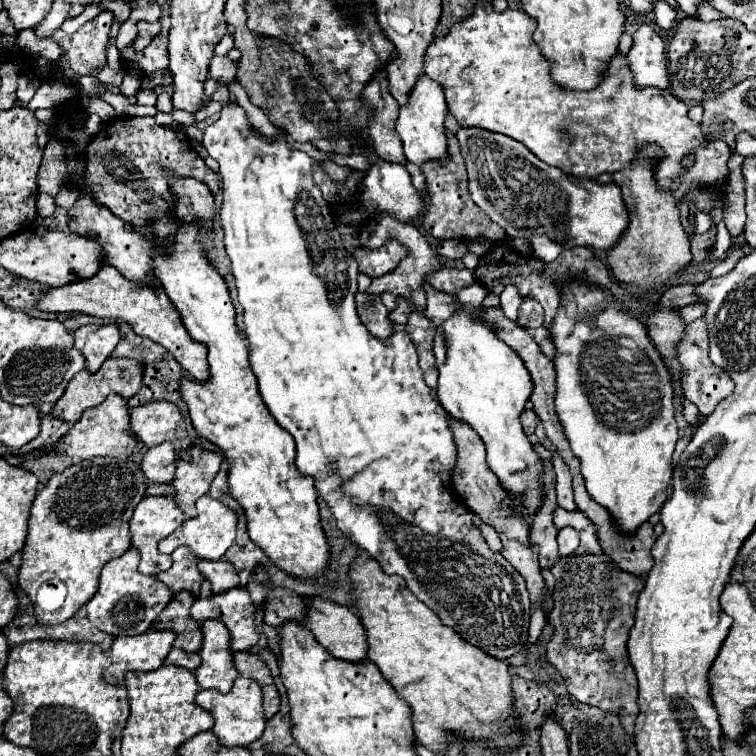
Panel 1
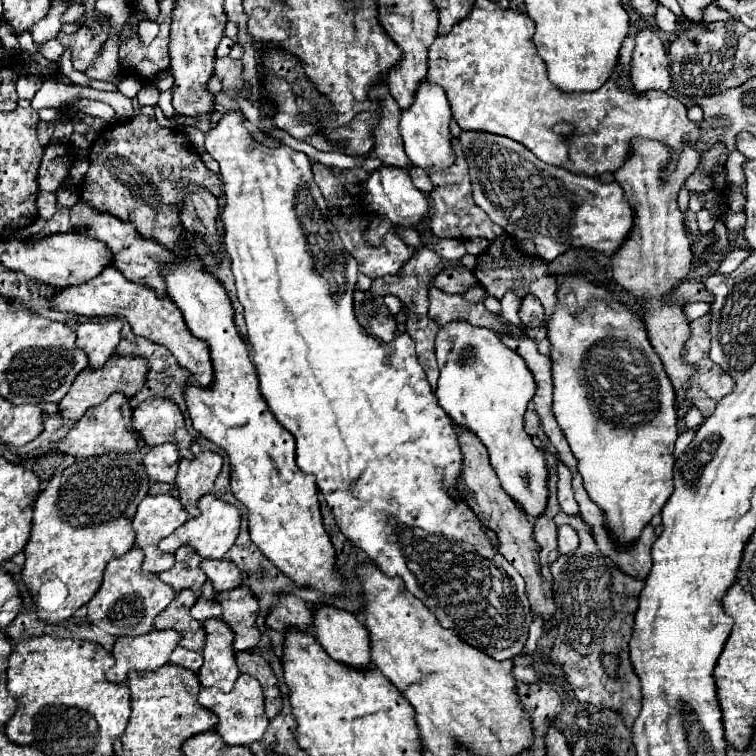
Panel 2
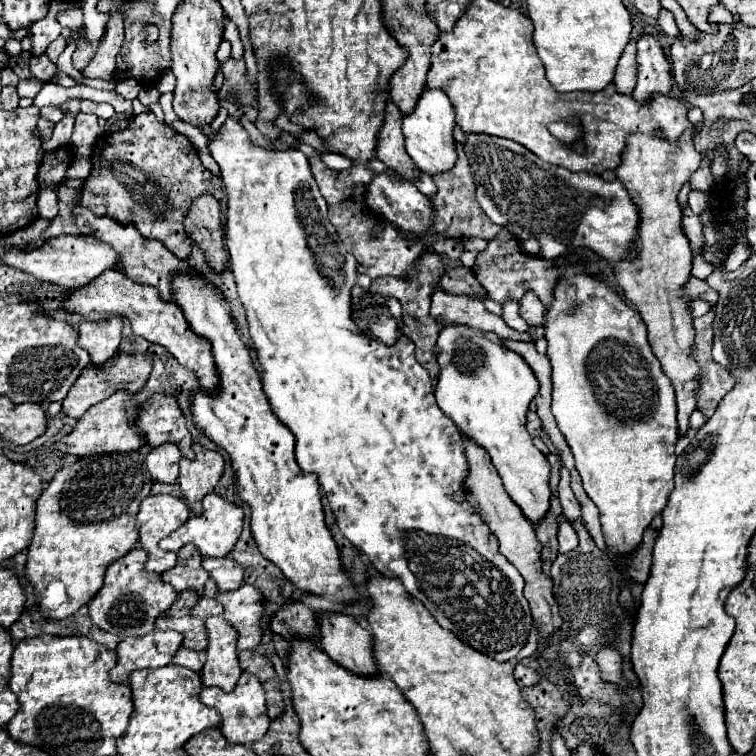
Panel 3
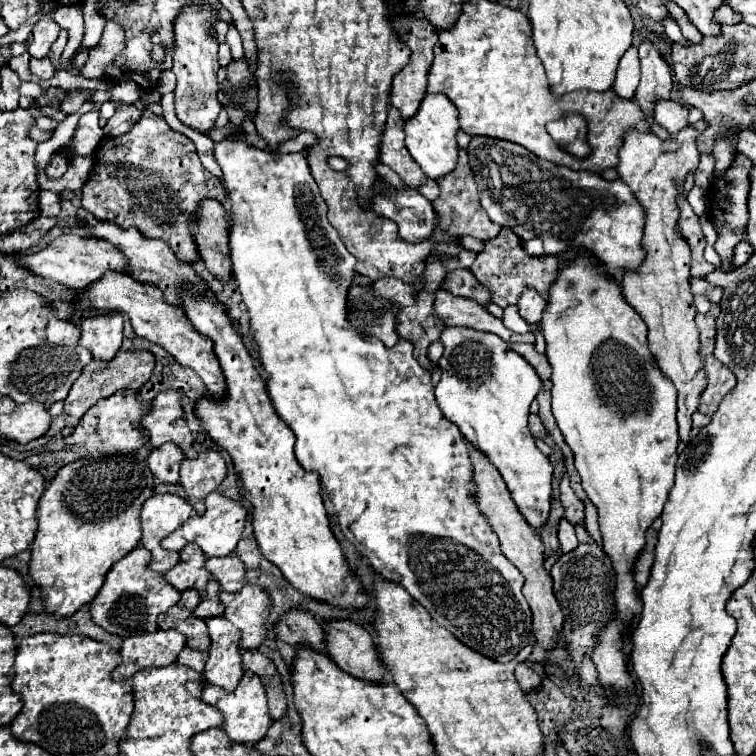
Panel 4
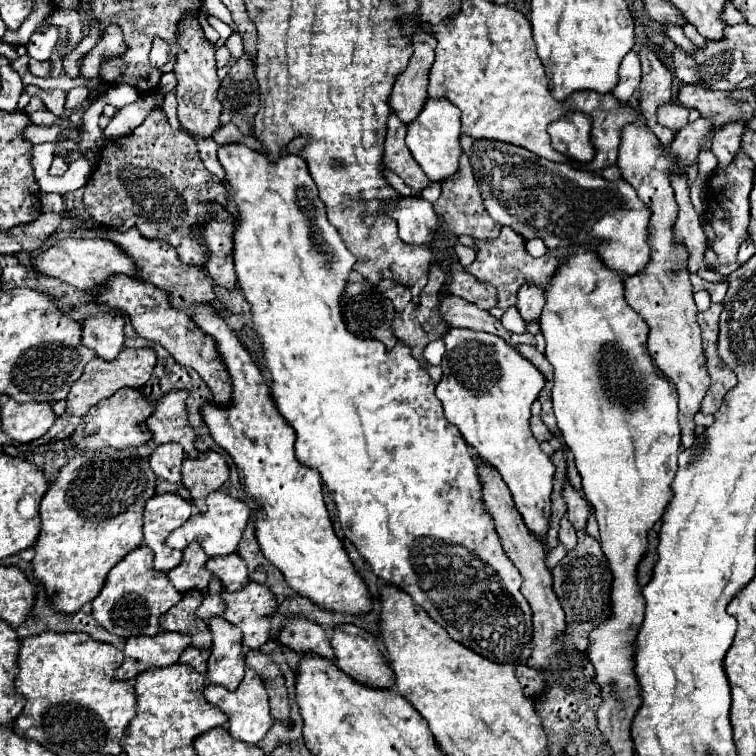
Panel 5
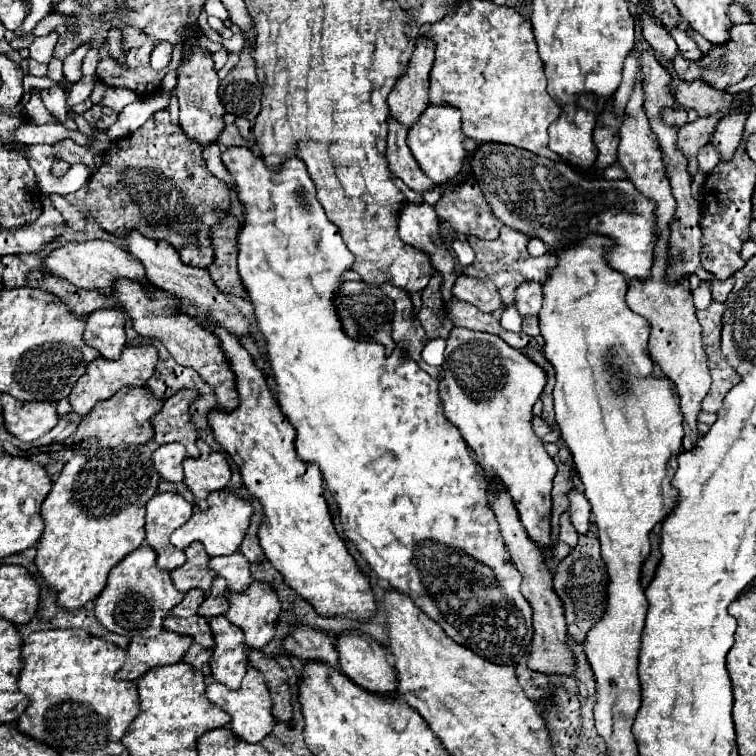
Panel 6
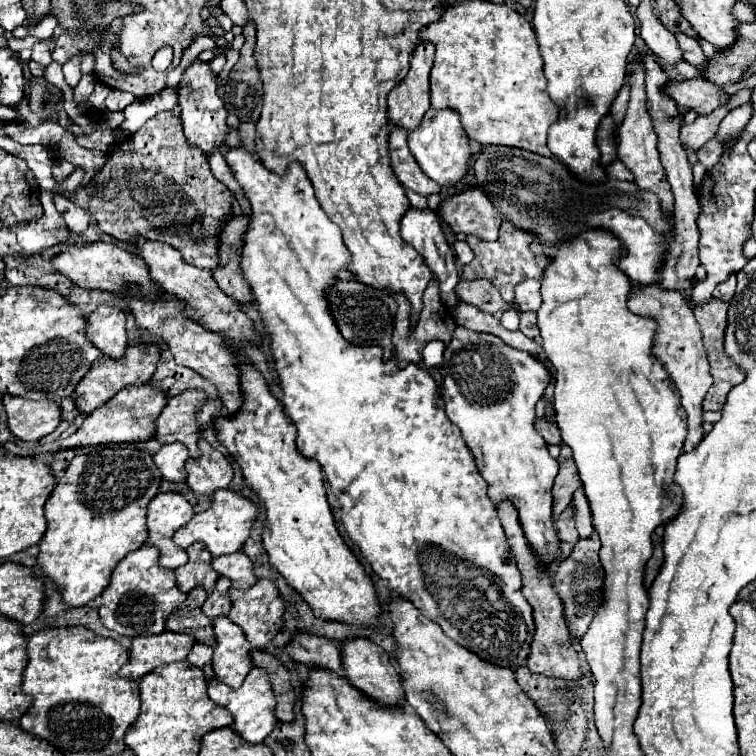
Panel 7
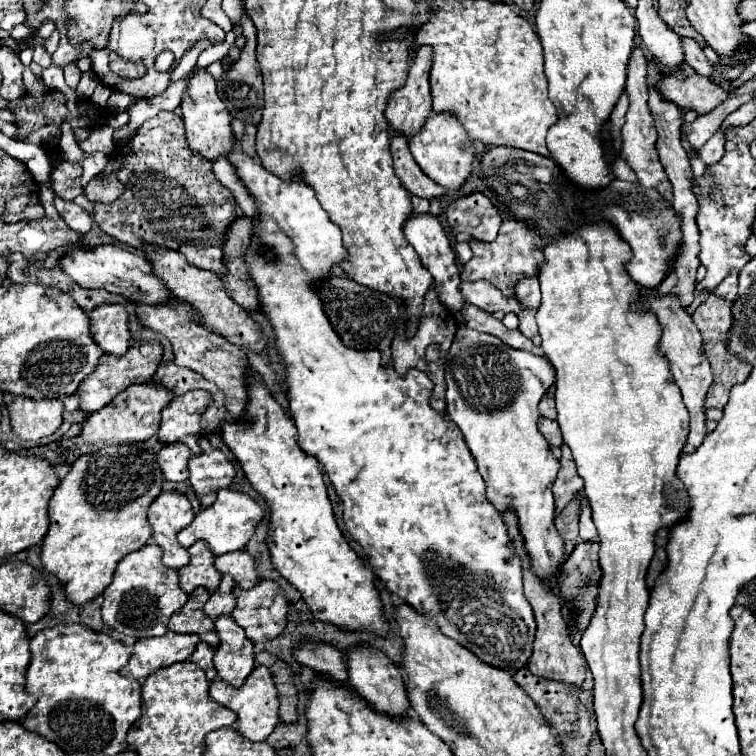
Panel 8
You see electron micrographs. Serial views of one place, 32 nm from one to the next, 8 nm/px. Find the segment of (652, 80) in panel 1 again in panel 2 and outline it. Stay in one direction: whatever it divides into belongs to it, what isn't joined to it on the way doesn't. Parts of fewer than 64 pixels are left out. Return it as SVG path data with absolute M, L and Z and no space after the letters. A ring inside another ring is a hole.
M642 28L636 34L636 46L632 52L630 68L632 68L632 82L634 82L636 92L646 92L650 88L654 88L654 90L668 90L670 88L672 78L668 72L668 54L666 54L666 48L654 28Z

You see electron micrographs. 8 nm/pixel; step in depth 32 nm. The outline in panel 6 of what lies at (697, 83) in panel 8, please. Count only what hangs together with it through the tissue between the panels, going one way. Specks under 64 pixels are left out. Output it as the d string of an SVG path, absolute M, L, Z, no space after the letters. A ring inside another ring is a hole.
M696 80L696 82L682 82L678 88L676 88L676 102L686 108L686 110L696 110L700 116L712 116L716 112L722 114L722 118L730 116L732 112L738 112L738 110L744 110L744 112L750 112L752 110L752 96L748 92L748 96L742 96L740 94L730 94L730 92L724 92L724 90L714 90L706 84L702 84L702 80Z

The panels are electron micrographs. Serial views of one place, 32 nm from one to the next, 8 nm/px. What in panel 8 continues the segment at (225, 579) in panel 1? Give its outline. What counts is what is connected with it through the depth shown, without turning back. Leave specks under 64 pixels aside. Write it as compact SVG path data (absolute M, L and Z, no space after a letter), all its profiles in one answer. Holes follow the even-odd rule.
M246 550L216 556L214 566L220 574L230 574L234 578L234 584L242 590L248 590L248 588L256 586L258 580L260 580L258 574L256 574L254 558Z

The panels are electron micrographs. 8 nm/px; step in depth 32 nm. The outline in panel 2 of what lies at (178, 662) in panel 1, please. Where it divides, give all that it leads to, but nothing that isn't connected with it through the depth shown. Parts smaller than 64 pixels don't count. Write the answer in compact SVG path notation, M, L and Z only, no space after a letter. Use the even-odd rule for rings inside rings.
M176 648L170 656L170 664L176 664L176 666L182 666L182 668L188 668L192 672L198 672L200 664L202 664L202 652L190 652L186 648Z

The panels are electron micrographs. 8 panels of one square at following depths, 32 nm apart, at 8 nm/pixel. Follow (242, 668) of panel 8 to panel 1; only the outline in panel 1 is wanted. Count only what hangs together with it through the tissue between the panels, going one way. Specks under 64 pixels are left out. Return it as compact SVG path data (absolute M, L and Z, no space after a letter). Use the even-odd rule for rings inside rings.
M206 620L202 622L202 636L202 664L194 670L196 682L200 688L216 688L226 694L238 676L228 648L228 630L220 620Z

